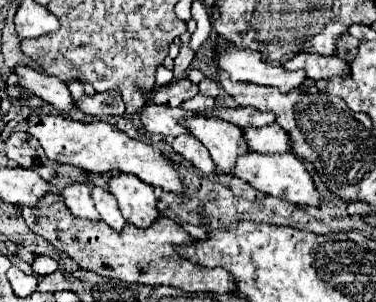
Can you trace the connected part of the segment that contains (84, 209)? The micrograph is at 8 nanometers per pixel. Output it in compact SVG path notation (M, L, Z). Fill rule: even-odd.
M73 183L69 185L67 189L61 191L63 199L65 199L65 205L67 209L79 217L79 219L89 219L93 223L101 221L95 205L93 205L93 199L91 199L91 185L85 185L85 183Z

